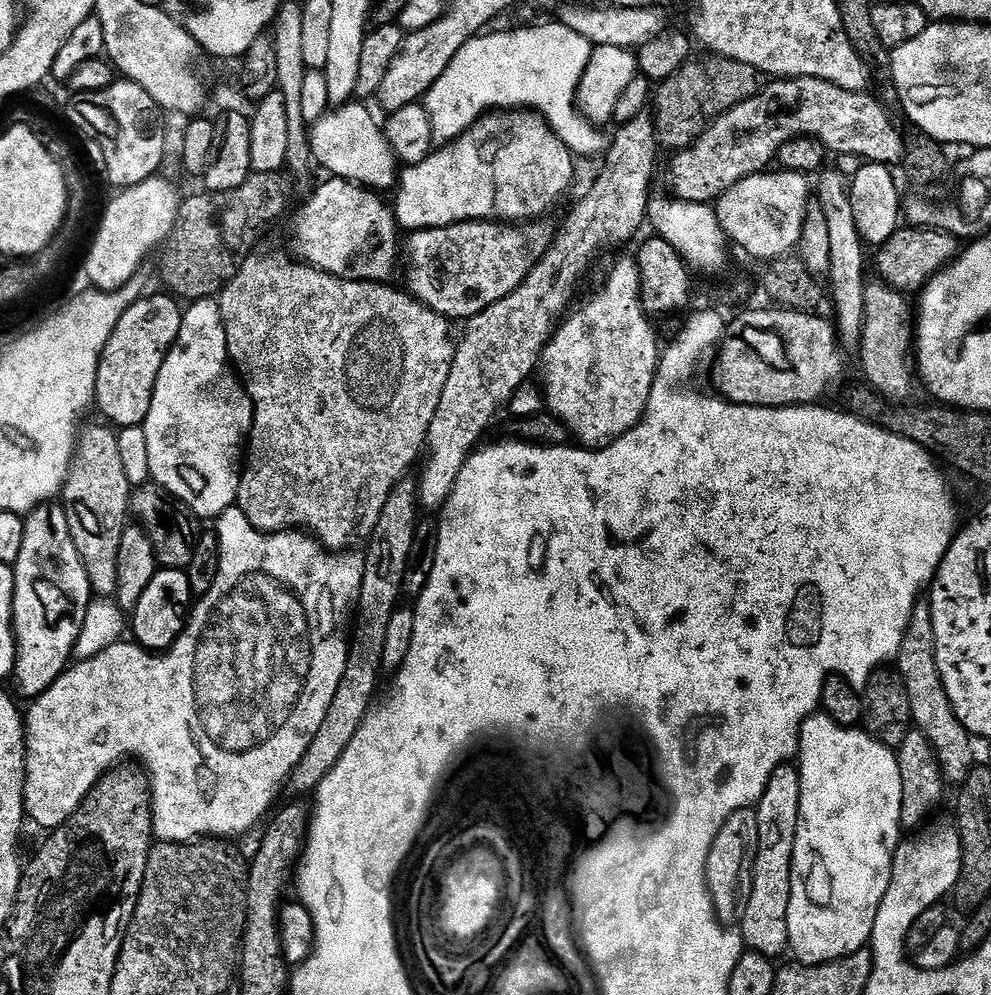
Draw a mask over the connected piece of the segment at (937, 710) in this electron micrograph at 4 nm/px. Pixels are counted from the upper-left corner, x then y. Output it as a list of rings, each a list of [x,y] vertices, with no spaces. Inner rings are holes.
[[[905,640],[903,644],[903,655],[899,657],[898,663],[902,669],[904,682],[908,687],[911,698],[912,719],[915,727],[923,731],[924,735],[931,741],[933,748],[940,758],[940,764],[944,767],[944,775],[949,781],[967,781],[970,769],[973,767],[972,752],[968,749],[970,734],[962,726],[952,708],[950,698],[944,689],[943,680],[938,680],[936,675],[940,670],[934,670],[936,658],[930,658],[928,650],[924,646],[930,646],[934,640]]]

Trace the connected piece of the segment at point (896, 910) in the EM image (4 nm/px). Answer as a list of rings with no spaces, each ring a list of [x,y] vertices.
[[[955,827],[936,828],[933,832],[924,832],[917,840],[912,840],[907,844],[908,841],[899,849],[898,855],[895,857],[892,884],[888,887],[886,898],[881,902],[870,941],[870,951],[873,957],[896,956],[896,964],[901,964],[906,959],[908,932],[913,928],[915,921],[928,908],[941,903],[947,892],[949,895],[955,889],[956,885],[960,883],[964,870],[964,842]]]

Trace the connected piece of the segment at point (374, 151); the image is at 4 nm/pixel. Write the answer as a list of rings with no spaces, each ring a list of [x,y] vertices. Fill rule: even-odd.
[[[350,102],[341,105],[334,115],[322,117],[309,131],[311,157],[333,177],[343,178],[351,183],[366,187],[370,190],[383,192],[393,189],[398,182],[398,158],[388,143],[385,131],[380,128],[371,112],[360,104]],[[336,119],[340,125],[336,126]],[[318,138],[326,138],[330,142],[316,142]],[[338,140],[338,142],[332,142]]]

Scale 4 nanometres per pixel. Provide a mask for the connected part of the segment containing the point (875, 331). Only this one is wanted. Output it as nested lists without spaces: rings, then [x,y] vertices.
[[[880,278],[865,283],[865,326],[863,339],[860,343],[862,356],[861,364],[864,366],[864,376],[869,380],[871,387],[881,396],[893,402],[908,402],[916,392],[918,385],[918,360],[914,355],[914,308],[908,305],[909,297],[905,293],[894,289]]]

